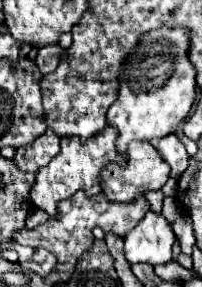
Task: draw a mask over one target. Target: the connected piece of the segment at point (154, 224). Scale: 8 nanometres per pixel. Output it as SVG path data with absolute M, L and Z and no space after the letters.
M149 211L145 219L125 237L125 259L129 263L169 263L171 245L175 241L173 229L163 215Z

